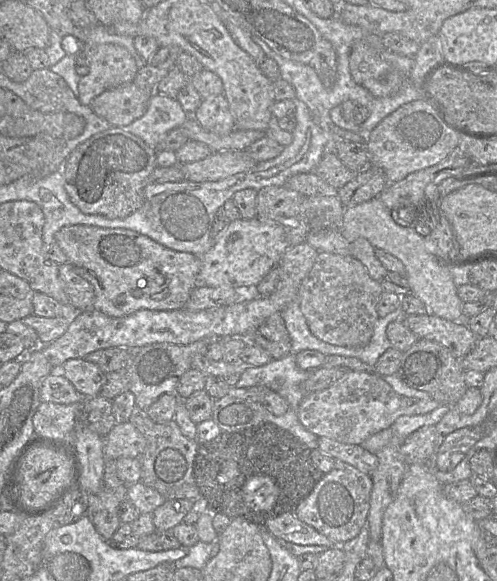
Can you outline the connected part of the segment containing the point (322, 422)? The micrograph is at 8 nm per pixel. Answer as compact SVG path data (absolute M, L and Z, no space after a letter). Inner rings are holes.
M350 371L326 389L306 394L297 408L300 423L317 437L327 437L344 444L360 445L370 436L387 429L403 415L428 413L441 403L408 398L397 394L373 371Z

